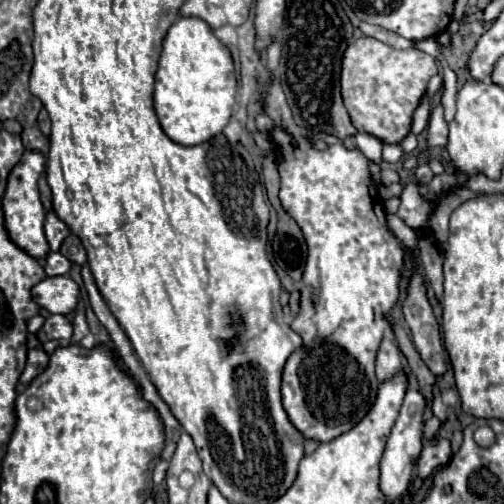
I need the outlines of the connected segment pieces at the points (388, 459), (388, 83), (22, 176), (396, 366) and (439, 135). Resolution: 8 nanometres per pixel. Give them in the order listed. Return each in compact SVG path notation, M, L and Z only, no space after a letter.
M409 389L405 393L405 399L403 399L403 405L401 405L401 411L399 411L399 417L389 433L389 439L387 439L387 445L385 445L385 453L383 453L383 459L381 459L381 481L379 481L379 489L381 493L385 495L385 499L389 503L395 503L397 499L401 499L407 489L409 489L409 483L411 483L411 477L415 473L415 465L417 465L417 459L419 459L419 453L421 453L421 419L423 419L423 411L425 411L425 399L419 391L415 389Z
M373 37L353 39L341 61L341 95L357 131L369 133L383 143L401 143L411 131L411 117L427 83L439 73L435 57L411 47L393 49Z
M25 151L21 161L11 169L9 177L7 177L7 187L5 193L1 197L1 207L3 207L3 217L5 217L5 229L9 239L23 249L27 255L31 255L33 259L41 259L49 253L49 245L45 239L45 231L43 231L43 221L45 221L45 211L39 199L39 189L37 189L37 181L39 175L45 169L45 159L39 151Z
M383 339L377 353L377 379L379 383L389 381L403 369L403 357L391 339Z
M435 105L431 111L427 147L445 147L447 143L447 123L443 119L443 105Z

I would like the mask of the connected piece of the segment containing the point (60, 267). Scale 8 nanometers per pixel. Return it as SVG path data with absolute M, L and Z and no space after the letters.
M49 253L45 273L47 275L67 275L71 269L71 261L61 253Z

